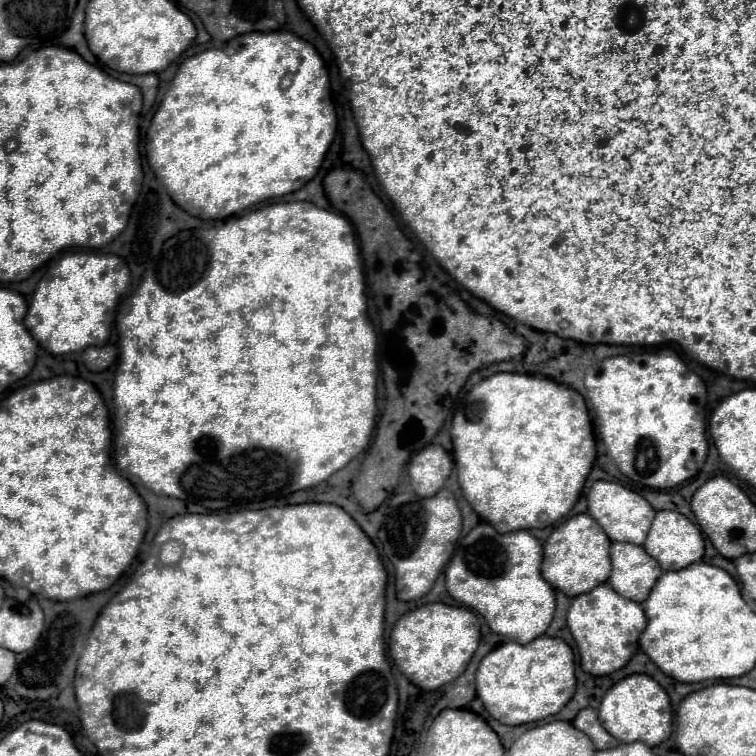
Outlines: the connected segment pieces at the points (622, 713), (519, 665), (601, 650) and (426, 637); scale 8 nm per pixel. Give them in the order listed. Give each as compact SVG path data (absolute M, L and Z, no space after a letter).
M629 675L615 683L599 705L599 721L621 743L641 741L655 747L669 739L673 727L673 709L665 689L649 675Z
M541 635L527 645L509 641L487 653L475 675L477 697L493 719L505 725L541 721L559 713L576 689L575 661L571 647L559 637Z
M599 585L573 599L567 611L567 627L579 647L581 669L591 675L609 675L629 663L639 647L639 635L647 627L645 611L639 603L623 599L609 585Z
M427 603L403 615L389 639L389 655L393 663L417 687L425 691L439 689L455 681L467 667L479 645L479 619L467 607L451 607L445 603Z

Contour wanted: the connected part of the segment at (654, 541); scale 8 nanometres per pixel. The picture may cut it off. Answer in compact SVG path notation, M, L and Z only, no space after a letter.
M657 511L643 547L653 559L657 559L663 571L683 569L695 561L701 561L705 553L705 541L703 541L701 531L685 515L675 513L675 511Z

